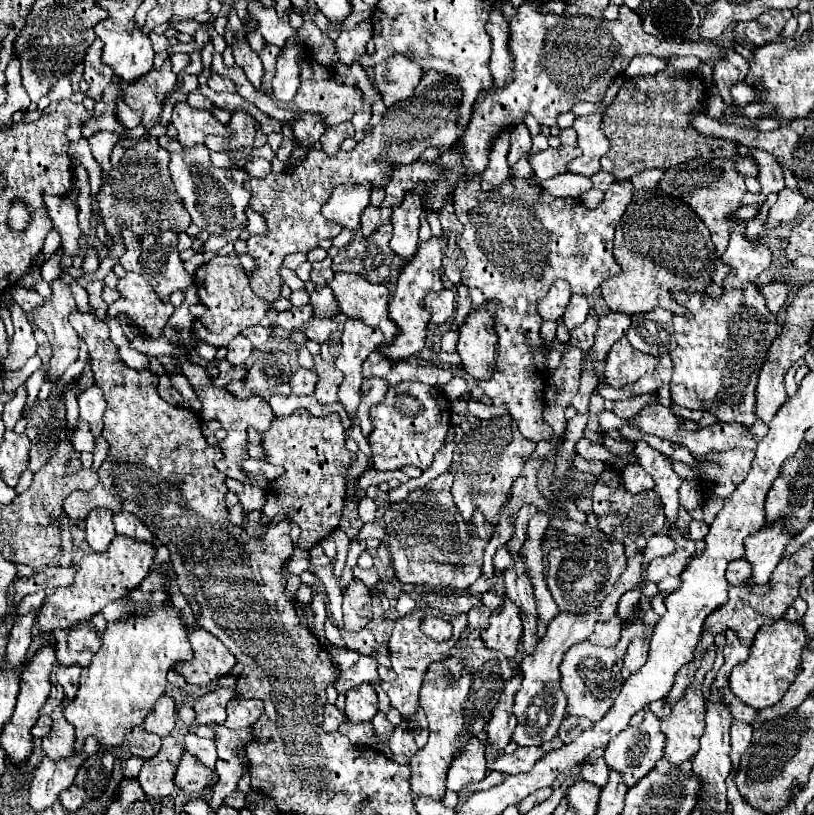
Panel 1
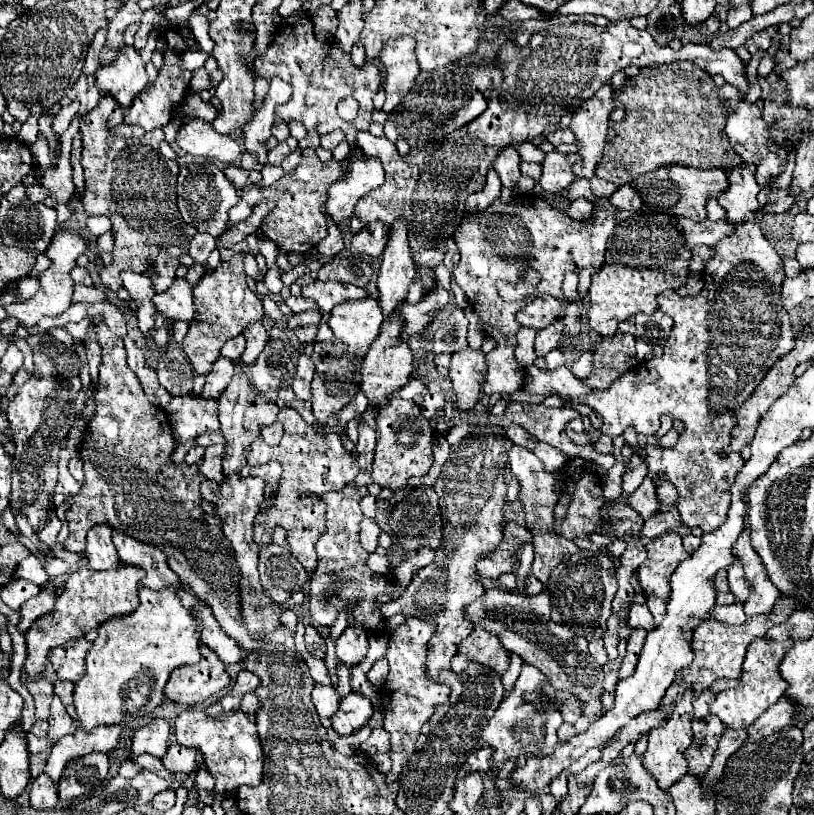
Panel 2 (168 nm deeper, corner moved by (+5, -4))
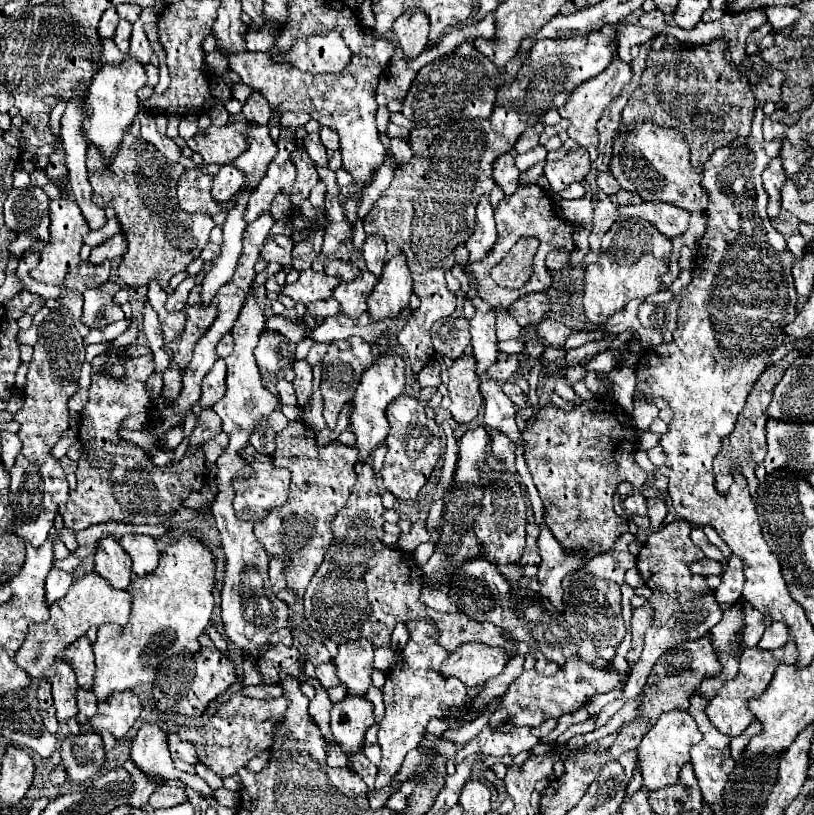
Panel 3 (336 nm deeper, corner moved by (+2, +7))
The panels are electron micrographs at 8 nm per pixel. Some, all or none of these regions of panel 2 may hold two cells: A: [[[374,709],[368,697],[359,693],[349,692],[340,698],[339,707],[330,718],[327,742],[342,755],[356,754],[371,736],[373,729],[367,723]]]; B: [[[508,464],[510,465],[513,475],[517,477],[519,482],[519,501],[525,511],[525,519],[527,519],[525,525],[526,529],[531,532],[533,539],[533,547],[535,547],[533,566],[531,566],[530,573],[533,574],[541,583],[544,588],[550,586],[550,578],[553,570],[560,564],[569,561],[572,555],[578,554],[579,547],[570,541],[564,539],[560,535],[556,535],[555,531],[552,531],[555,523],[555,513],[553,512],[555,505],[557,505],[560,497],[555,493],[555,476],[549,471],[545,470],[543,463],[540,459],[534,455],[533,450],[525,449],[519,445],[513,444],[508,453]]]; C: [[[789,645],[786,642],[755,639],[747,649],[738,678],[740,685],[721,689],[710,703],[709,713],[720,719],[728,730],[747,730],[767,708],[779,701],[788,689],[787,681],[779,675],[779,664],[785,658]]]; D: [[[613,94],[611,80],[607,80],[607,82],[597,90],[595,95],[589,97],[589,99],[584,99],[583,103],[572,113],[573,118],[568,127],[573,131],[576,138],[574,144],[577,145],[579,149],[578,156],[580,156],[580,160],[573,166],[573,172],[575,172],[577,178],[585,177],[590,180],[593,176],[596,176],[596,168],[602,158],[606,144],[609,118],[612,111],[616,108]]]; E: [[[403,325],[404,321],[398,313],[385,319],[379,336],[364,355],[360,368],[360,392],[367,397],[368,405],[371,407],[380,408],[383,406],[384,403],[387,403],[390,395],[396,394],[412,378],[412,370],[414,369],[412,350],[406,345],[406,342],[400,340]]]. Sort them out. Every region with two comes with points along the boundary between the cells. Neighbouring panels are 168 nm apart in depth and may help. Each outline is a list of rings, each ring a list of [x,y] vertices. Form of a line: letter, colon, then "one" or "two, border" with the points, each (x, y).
A: two, border (367, 725), (363, 725), (348, 736), (341, 736), (331, 728)
B: one
C: one
D: one
E: one

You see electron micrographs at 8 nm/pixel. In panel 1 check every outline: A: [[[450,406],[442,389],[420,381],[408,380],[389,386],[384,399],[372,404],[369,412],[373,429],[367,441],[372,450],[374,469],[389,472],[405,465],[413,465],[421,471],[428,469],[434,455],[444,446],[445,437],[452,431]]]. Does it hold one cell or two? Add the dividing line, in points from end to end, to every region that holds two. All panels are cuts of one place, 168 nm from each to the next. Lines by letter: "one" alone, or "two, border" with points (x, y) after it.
A: one

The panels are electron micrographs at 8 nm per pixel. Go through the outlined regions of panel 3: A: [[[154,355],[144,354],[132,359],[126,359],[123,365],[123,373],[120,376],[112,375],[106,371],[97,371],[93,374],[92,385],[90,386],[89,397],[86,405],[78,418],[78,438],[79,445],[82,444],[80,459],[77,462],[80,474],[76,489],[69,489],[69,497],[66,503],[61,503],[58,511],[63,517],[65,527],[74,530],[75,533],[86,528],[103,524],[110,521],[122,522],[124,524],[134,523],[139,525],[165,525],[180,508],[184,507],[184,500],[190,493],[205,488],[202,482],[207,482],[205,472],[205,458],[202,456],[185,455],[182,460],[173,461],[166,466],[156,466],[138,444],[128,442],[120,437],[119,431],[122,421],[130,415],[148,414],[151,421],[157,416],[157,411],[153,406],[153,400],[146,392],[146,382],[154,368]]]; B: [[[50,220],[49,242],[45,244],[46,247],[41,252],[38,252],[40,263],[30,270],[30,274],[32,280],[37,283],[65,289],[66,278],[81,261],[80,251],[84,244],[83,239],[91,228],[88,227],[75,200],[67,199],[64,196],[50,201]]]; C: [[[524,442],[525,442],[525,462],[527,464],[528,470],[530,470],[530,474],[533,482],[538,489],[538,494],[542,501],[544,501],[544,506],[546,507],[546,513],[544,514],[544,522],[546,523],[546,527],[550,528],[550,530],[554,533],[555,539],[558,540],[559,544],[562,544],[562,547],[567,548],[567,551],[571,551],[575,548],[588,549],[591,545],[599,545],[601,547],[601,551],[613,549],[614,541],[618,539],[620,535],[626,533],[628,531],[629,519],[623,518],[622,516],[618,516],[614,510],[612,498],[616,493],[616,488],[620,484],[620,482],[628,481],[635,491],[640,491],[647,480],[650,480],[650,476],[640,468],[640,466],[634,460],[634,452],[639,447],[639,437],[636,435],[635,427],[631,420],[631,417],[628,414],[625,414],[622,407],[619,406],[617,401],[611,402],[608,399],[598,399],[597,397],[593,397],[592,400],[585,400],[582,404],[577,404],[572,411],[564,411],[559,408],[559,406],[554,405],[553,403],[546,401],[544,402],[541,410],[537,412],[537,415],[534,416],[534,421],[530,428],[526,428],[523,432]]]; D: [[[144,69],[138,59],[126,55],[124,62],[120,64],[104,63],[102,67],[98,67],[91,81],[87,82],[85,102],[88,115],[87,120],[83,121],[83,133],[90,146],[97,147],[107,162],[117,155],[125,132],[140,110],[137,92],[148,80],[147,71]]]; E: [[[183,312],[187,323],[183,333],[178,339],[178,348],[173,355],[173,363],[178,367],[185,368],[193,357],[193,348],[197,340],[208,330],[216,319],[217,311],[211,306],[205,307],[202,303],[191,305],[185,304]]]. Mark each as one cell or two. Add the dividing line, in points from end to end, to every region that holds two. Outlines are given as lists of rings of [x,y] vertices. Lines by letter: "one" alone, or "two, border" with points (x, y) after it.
A: one
B: one
C: one
D: one
E: one

